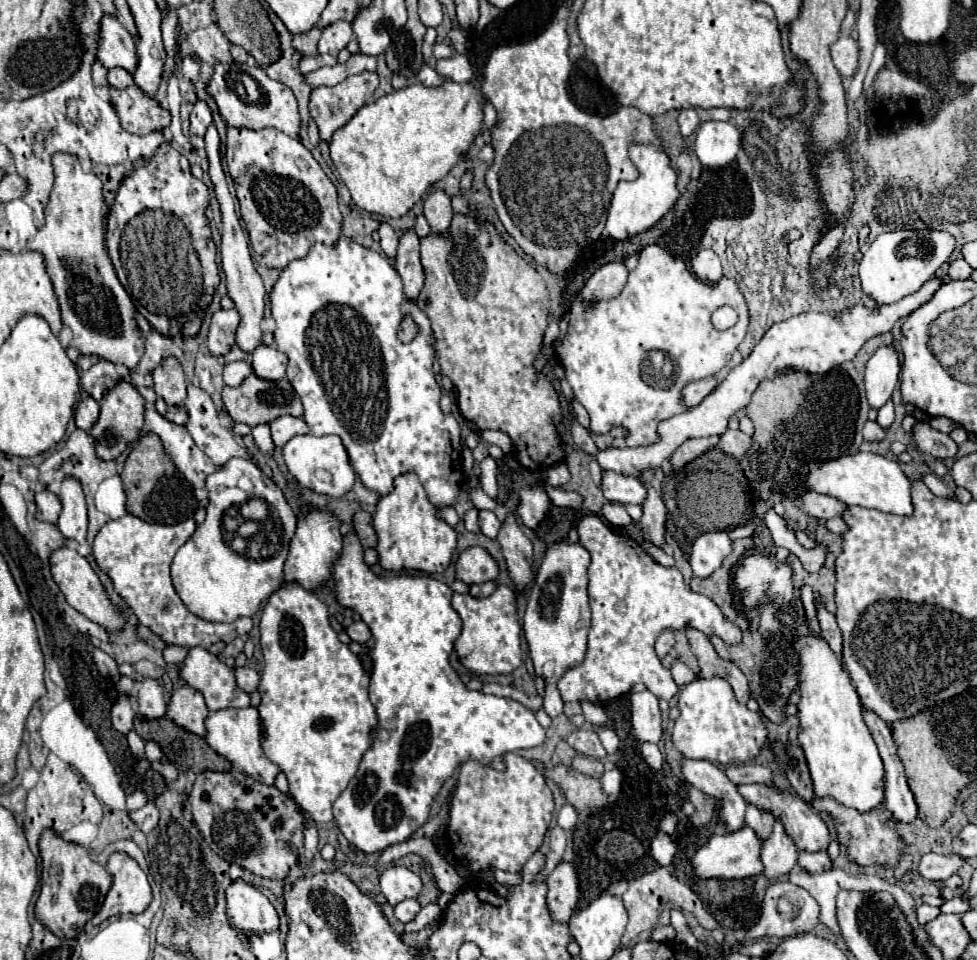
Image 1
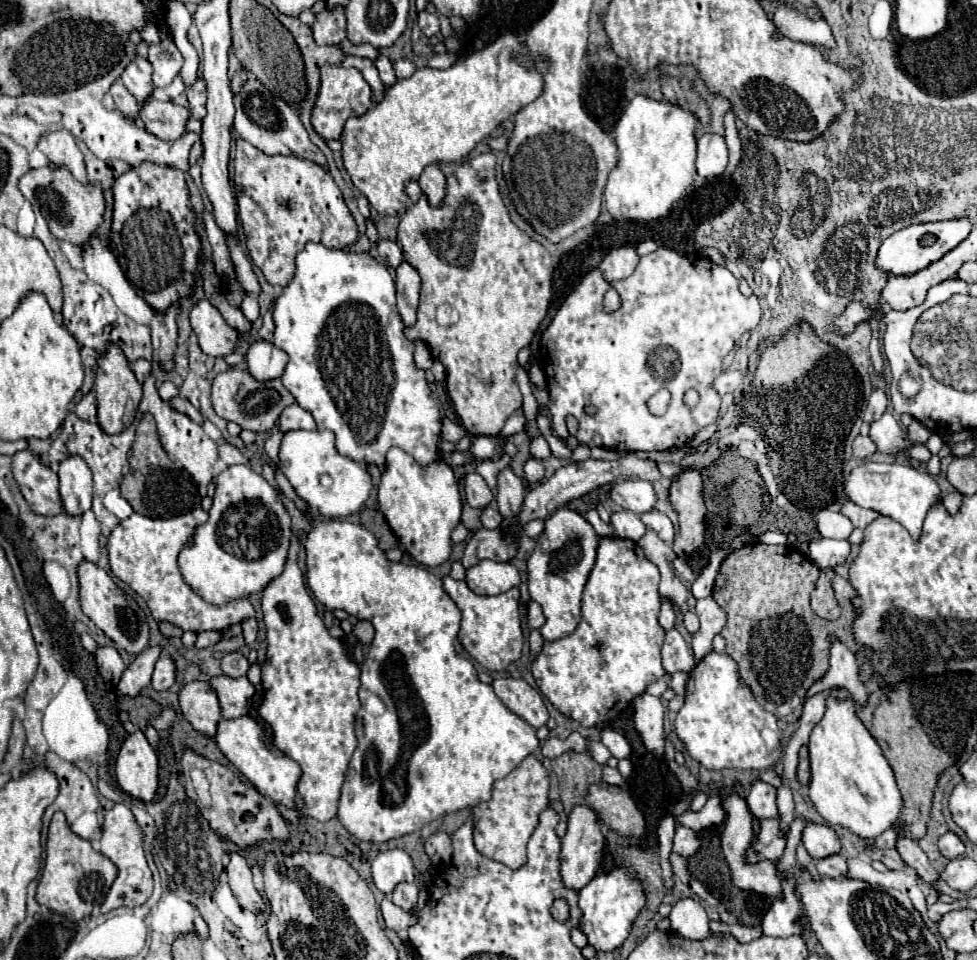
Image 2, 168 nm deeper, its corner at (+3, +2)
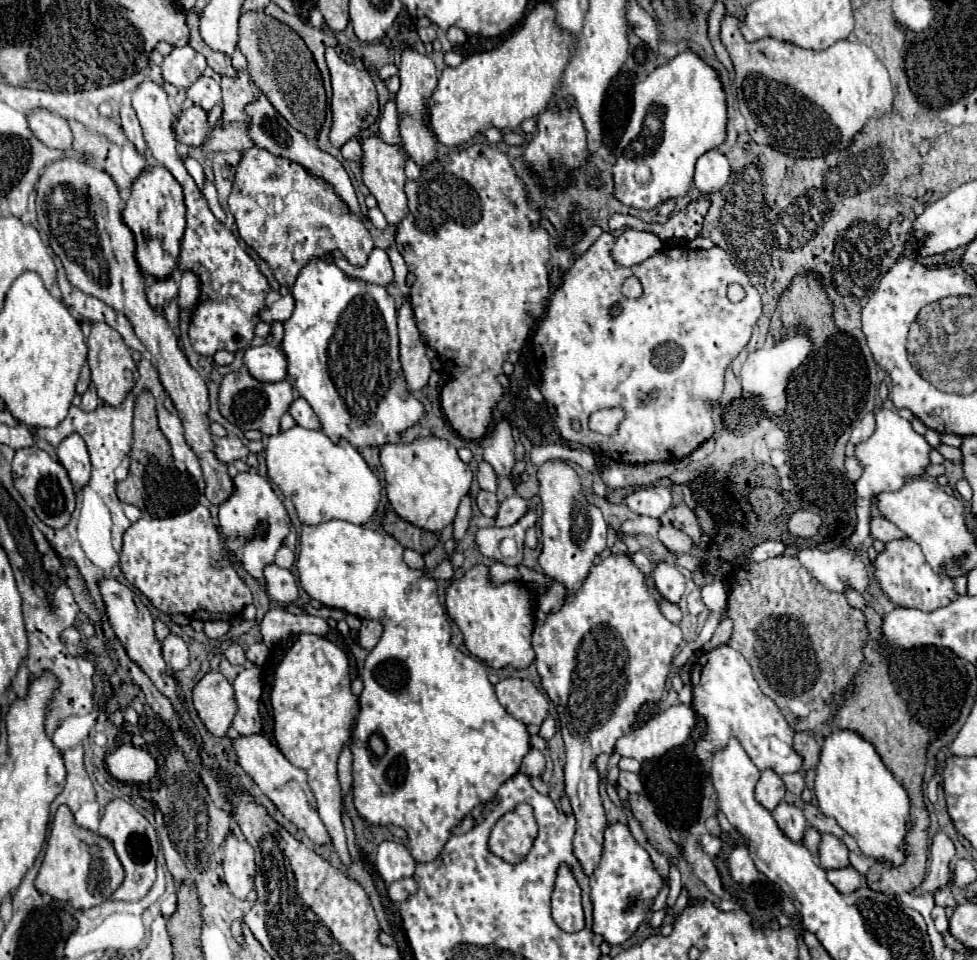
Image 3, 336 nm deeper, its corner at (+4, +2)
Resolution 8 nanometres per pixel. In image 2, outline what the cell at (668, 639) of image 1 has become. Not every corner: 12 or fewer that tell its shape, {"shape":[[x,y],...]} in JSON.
{"shape":[[663,600],[659,624],[667,632],[675,624],[671,602]]}

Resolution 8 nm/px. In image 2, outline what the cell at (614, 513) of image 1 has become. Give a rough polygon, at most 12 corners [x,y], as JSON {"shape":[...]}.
{"shape":[[629,510],[611,514],[617,538],[637,542],[645,524]]}

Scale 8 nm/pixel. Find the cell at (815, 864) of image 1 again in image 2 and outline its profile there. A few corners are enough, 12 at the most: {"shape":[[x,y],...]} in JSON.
{"shape":[[841,854],[817,860],[819,874],[841,878],[847,862]]}

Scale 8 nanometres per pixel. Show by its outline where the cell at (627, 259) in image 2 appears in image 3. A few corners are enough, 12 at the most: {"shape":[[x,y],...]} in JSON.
{"shape":[[626,228],[612,256],[636,266],[664,246],[654,232]]}

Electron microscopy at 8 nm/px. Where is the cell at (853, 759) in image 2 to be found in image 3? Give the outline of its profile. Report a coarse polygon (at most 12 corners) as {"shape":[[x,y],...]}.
{"shape":[[824,738],[814,792],[866,858],[906,860],[910,798],[874,746]]}

